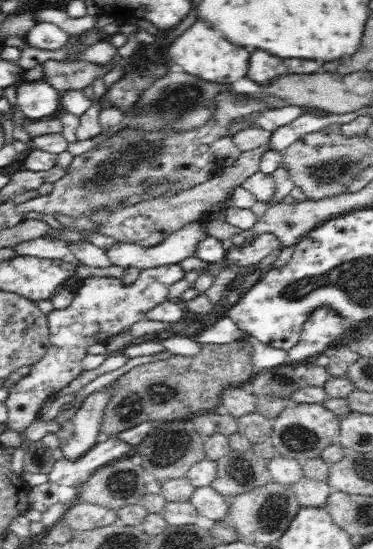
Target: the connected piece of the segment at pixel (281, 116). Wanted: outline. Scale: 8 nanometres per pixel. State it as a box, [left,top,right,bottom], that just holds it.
[250,105,330,132]

